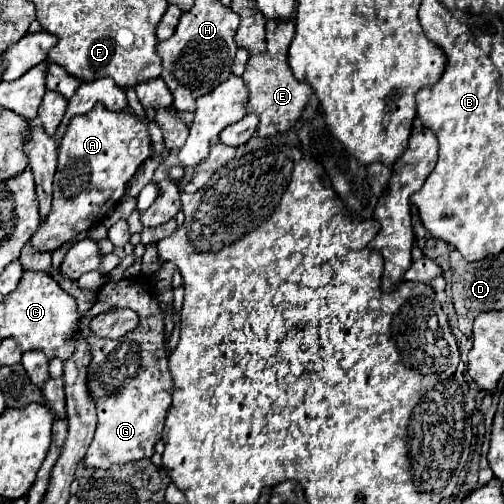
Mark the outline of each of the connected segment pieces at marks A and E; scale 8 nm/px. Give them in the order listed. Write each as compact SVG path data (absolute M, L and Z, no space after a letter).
M96 104L88 114L74 116L58 144L52 212L28 242L34 250L54 252L82 230L100 224L126 194L128 182L144 160L152 156L152 140L144 122L132 112L112 112Z
M268 20L266 22L266 50L252 54L246 72L242 74L244 82L248 84L250 90L250 100L246 104L248 112L256 112L260 116L258 124L258 134L260 136L272 136L280 132L286 132L294 126L294 122L300 118L302 108L306 106L312 88L306 82L300 82L294 78L290 66L288 66L288 48L296 32L296 22L294 20Z

